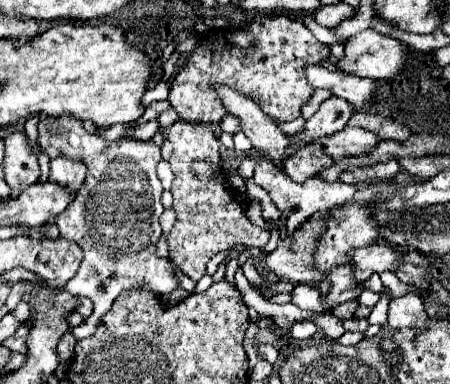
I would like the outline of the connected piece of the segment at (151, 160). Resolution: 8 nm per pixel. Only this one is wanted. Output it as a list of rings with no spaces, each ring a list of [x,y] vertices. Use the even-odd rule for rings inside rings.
[[[64,115],[64,119],[40,119],[38,143],[50,159],[54,159],[54,155],[66,155],[66,157],[74,157],[74,159],[84,159],[84,163],[88,165],[86,185],[82,189],[86,195],[80,191],[80,195],[76,195],[74,201],[56,217],[56,227],[60,229],[60,235],[68,241],[78,243],[84,251],[84,261],[80,263],[78,277],[74,279],[74,283],[78,283],[78,285],[66,283],[66,289],[72,295],[84,295],[94,301],[94,313],[82,325],[73,327],[72,335],[76,339],[84,339],[84,337],[92,335],[96,331],[100,315],[110,311],[114,299],[120,295],[122,289],[144,285],[150,291],[156,291],[160,295],[166,295],[166,293],[172,293],[174,289],[178,289],[180,281],[176,279],[176,267],[172,265],[170,259],[158,257],[158,253],[156,253],[156,245],[162,235],[158,219],[164,211],[164,207],[160,203],[162,183],[156,177],[156,165],[162,161],[160,147],[152,141],[146,141],[146,143],[134,141],[134,139],[106,141],[98,135],[86,133],[82,123],[78,119],[72,119],[72,115]]]

